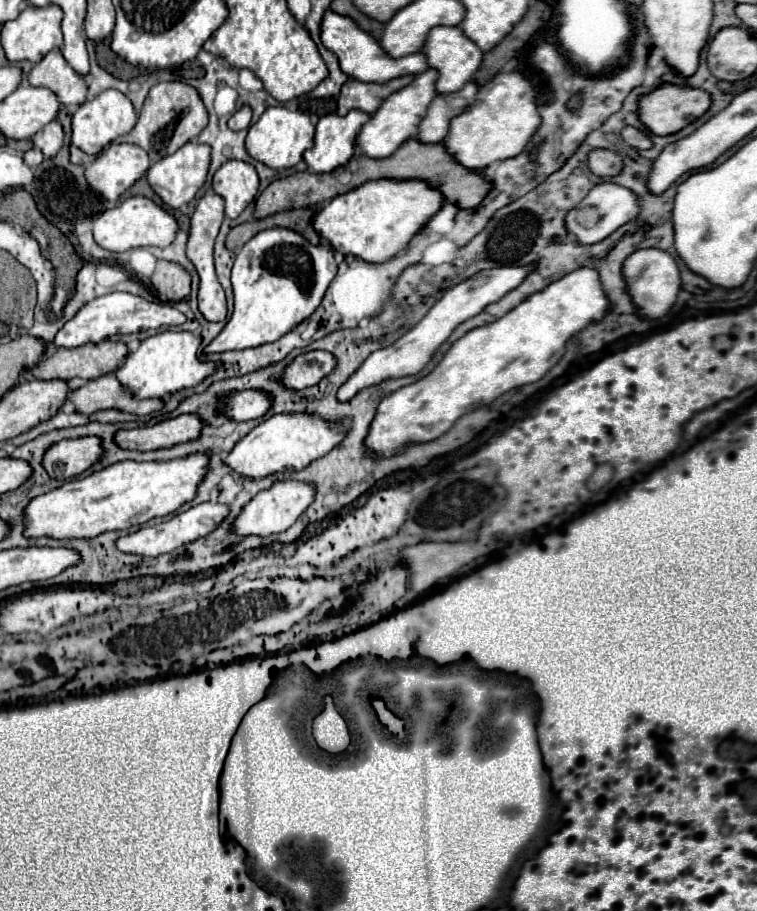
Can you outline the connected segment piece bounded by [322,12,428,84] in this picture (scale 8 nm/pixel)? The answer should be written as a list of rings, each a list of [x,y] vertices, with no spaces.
[[[326,12],[324,24],[322,24],[322,44],[338,56],[340,68],[344,74],[360,80],[360,82],[388,82],[394,80],[396,76],[406,76],[406,74],[420,74],[428,70],[426,56],[422,52],[402,56],[402,58],[390,58],[372,36],[368,36],[364,30],[356,28],[354,20],[348,20],[348,16],[336,16],[334,12]]]

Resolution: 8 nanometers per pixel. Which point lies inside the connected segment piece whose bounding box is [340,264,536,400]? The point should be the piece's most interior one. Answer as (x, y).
(408, 355)

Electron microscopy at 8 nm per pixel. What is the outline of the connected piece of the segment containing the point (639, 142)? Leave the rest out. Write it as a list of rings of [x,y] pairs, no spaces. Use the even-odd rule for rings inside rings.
[[[630,128],[630,138],[632,138],[632,146],[634,148],[650,148],[652,146],[648,136],[642,134],[638,128]]]

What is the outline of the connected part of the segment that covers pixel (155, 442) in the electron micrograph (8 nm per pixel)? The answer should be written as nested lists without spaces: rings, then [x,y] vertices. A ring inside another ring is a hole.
[[[182,414],[154,426],[118,430],[114,434],[114,442],[128,450],[158,450],[180,444],[184,440],[194,440],[196,436],[200,436],[200,420],[196,420],[196,416]]]

